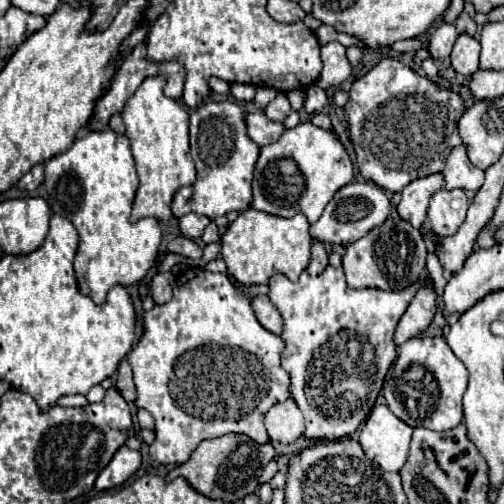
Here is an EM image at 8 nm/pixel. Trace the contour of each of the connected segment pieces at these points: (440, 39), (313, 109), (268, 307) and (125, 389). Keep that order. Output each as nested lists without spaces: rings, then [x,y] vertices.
[[[445,21],[439,23],[437,29],[433,31],[433,35],[429,37],[429,47],[427,49],[429,49],[431,57],[433,59],[445,59],[451,53],[457,37],[459,37],[459,33],[457,33],[455,25],[445,23]]]
[[[311,85],[305,93],[307,93],[307,99],[305,99],[303,109],[305,109],[309,115],[319,113],[319,111],[325,107],[325,103],[327,103],[327,93],[325,93],[323,89],[319,89],[317,85]]]
[[[255,295],[251,305],[253,305],[253,311],[257,315],[257,321],[265,329],[269,329],[271,333],[277,333],[277,335],[283,331],[283,317],[267,295]]]
[[[123,359],[121,365],[119,365],[119,373],[117,373],[115,389],[117,389],[129,403],[135,403],[135,399],[137,399],[137,389],[135,389],[133,373],[131,373],[131,367],[129,367],[127,359]]]

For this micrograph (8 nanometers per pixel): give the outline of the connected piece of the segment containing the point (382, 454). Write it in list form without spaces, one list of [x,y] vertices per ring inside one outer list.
[[[375,405],[359,431],[359,443],[369,459],[385,471],[399,471],[409,455],[413,429],[395,417],[387,405]]]

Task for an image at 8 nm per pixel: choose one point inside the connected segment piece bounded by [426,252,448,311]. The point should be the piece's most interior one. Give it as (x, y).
(433, 265)

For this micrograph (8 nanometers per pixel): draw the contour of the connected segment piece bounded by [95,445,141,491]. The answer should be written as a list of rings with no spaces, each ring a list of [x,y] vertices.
[[[121,447],[111,463],[99,473],[97,481],[95,481],[95,489],[97,491],[107,491],[113,489],[121,483],[125,483],[137,469],[141,467],[141,453],[139,451],[131,451],[129,447]]]

